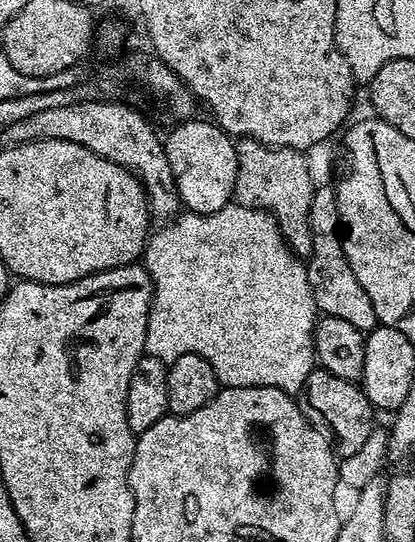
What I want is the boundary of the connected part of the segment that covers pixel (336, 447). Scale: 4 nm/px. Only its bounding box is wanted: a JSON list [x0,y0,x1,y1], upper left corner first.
[299,367,374,458]

